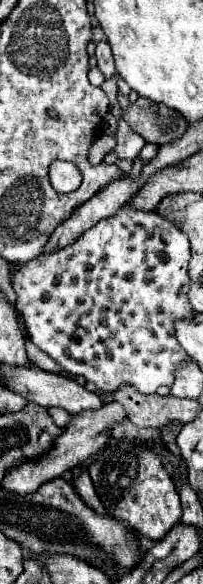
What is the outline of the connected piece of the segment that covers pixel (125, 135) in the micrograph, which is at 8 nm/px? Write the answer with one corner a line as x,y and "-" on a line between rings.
124,119
118,121
116,137
118,137
118,143
114,151
118,153
120,159
134,159
136,151
142,151
142,147
146,145
146,141
138,133
134,133

